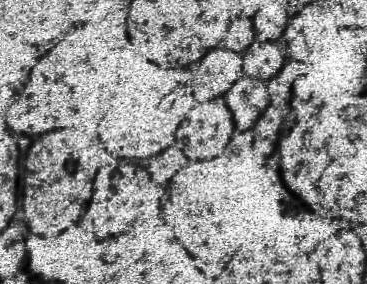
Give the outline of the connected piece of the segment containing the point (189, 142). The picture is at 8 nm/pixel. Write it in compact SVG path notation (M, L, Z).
M221 97L207 99L201 103L195 103L193 109L179 123L179 129L175 133L175 147L179 147L179 151L183 151L183 155L187 155L187 159L191 161L213 159L225 151L231 131L233 131L233 119L231 119L231 109L227 107L227 103L223 103Z

